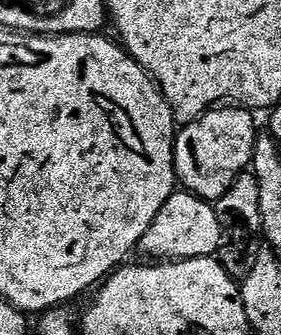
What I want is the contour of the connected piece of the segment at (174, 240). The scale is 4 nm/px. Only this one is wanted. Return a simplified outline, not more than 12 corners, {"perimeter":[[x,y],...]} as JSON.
{"perimeter":[[175,192],[144,232],[150,260],[209,258],[224,227],[207,199]]}

